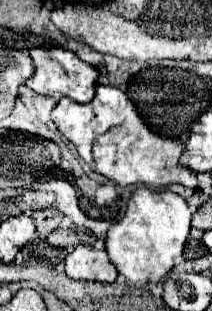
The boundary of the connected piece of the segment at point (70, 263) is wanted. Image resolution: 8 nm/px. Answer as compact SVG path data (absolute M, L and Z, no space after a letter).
M77 245L65 257L65 275L69 279L113 283L117 277L115 265L109 263L105 251L95 251L89 245Z

